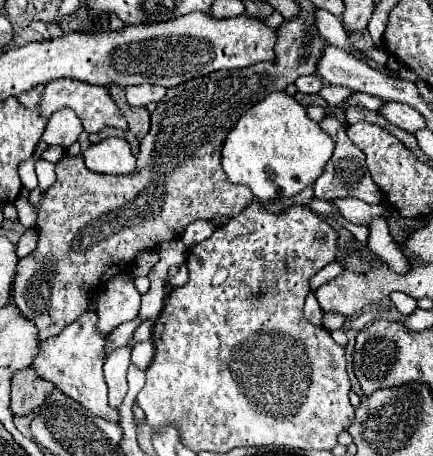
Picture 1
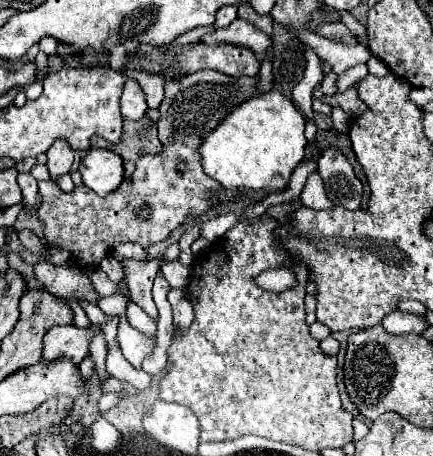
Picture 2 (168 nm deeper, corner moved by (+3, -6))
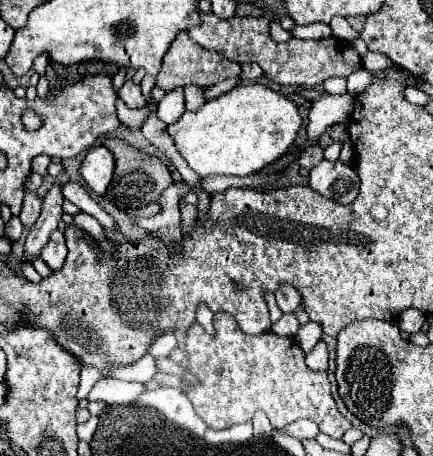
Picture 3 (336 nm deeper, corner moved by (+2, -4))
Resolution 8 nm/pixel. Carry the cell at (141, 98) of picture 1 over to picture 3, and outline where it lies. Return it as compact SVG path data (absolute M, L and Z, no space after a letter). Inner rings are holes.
M127 80L123 84L123 88L119 90L119 96L129 108L143 108L145 106L145 98L141 94L141 88L137 84L133 84L131 80Z

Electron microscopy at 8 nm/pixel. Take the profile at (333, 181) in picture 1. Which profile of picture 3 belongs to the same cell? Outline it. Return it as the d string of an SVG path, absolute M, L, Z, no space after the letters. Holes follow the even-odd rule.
M321 160L309 174L309 188L339 204L351 204L359 194L359 176L339 160Z

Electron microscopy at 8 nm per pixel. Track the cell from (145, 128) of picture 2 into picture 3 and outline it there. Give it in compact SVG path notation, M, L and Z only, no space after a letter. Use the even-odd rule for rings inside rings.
M105 138L103 146L111 150L111 154L115 156L115 174L113 180L109 184L109 190L105 192L105 196L109 198L111 204L119 206L119 208L141 208L147 206L151 202L157 202L161 192L173 182L167 166L157 160L155 156L147 156L137 152L135 148L131 148L129 144L125 144L119 138Z

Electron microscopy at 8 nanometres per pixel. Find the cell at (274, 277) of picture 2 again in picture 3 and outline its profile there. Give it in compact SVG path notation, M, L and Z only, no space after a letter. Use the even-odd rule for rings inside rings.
M281 286L279 290L277 290L277 294L275 294L275 298L277 298L277 306L281 308L281 312L283 314L289 314L289 312L295 312L297 310L297 306L301 304L301 298L297 296L299 292L293 288L293 286Z

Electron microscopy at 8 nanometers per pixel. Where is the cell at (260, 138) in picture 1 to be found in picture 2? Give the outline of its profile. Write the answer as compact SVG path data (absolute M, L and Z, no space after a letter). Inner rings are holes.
M276 90L238 106L214 132L206 134L200 154L204 172L230 190L278 192L284 190L294 170L304 162L304 116L290 98Z

